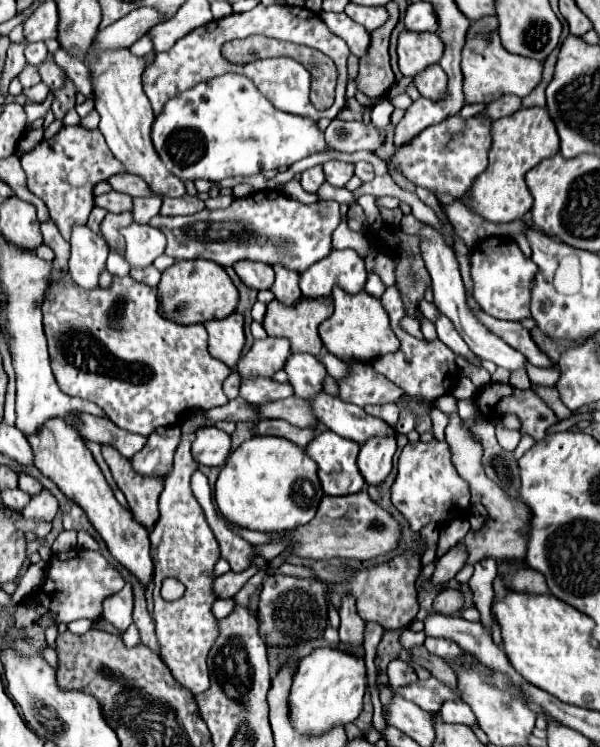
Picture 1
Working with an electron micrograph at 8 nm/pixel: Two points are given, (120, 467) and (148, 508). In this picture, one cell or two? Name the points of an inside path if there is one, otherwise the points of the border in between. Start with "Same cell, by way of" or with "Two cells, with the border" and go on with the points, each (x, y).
Same cell, by way of (133, 487)

